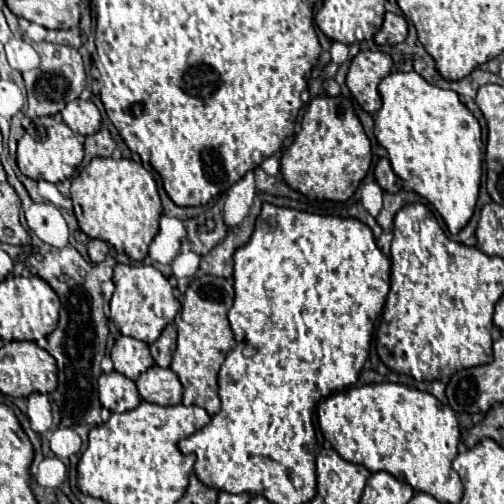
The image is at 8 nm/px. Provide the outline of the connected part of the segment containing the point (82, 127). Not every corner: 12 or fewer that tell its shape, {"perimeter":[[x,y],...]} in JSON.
{"perimeter":[[75,99],[61,113],[65,125],[79,135],[101,127],[93,101]]}

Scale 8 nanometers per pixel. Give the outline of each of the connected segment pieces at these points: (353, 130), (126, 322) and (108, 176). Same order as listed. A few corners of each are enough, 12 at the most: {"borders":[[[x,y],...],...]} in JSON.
{"borders":[[[349,97],[311,99],[281,155],[309,199],[345,201],[371,167]],[[117,263],[109,317],[153,343],[181,311],[153,265]],[[95,157],[68,197],[85,235],[147,257],[163,207],[133,159]]]}

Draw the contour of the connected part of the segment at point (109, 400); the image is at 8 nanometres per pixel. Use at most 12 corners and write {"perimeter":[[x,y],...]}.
{"perimeter":[[111,371],[99,377],[99,401],[113,413],[141,403],[131,379]]}

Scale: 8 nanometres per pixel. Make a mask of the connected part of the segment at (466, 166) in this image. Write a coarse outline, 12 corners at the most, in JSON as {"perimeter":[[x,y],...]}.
{"perimeter":[[415,71],[379,83],[375,137],[457,235],[479,195],[479,121]]}

